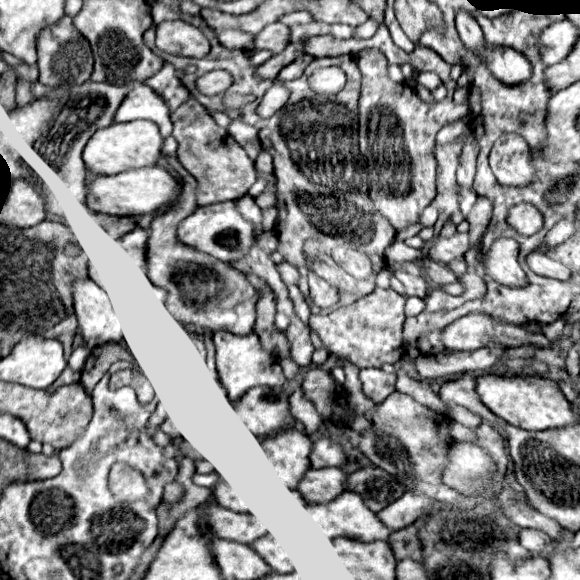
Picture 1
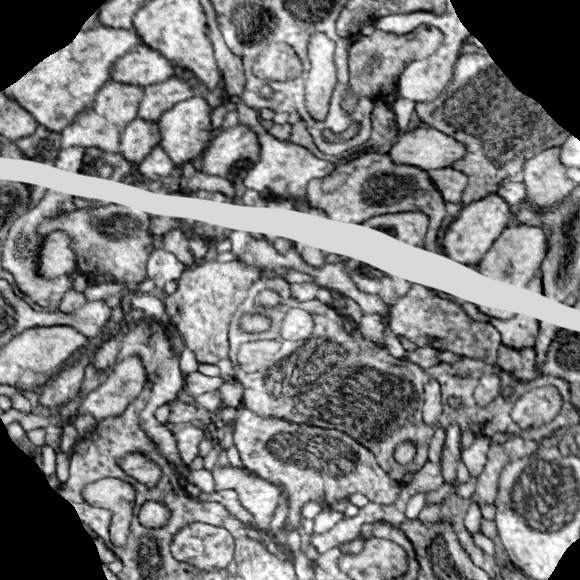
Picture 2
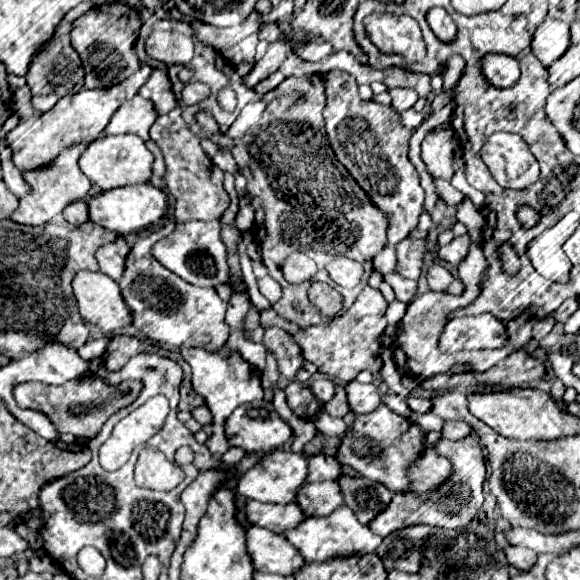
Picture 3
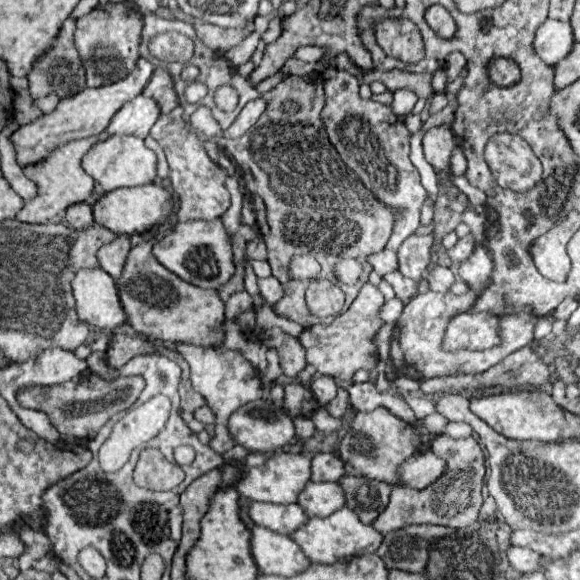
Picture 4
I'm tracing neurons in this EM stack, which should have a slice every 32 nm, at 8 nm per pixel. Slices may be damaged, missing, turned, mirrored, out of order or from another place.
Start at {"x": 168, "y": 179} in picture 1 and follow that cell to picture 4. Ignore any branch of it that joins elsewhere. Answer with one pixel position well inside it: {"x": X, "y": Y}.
{"x": 128, "y": 211}

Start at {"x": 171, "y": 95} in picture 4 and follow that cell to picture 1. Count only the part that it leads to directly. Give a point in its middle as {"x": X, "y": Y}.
{"x": 165, "y": 84}

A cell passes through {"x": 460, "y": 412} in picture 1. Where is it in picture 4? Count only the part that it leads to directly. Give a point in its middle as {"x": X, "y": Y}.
{"x": 455, "y": 430}

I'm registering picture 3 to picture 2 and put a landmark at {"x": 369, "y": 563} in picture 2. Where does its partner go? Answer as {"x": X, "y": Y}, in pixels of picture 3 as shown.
{"x": 398, "y": 35}

